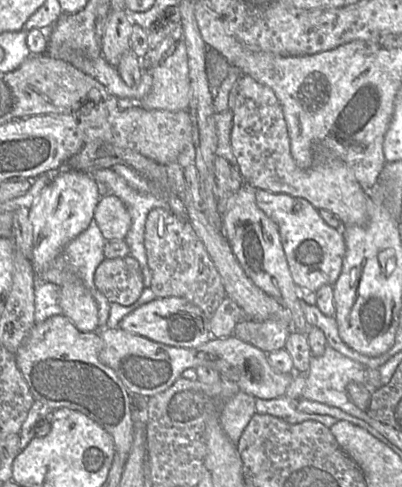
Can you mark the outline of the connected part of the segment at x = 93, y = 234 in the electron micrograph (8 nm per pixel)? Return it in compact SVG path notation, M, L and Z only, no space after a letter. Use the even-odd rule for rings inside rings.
M93 218L87 229L75 237L38 277L38 281L50 282L55 285L62 285L67 279L78 278L96 301L98 307L99 331L106 328L106 322L110 311L110 302L98 291L94 283L96 268L104 259L106 259L103 254L106 241L107 240L102 235L95 219Z

